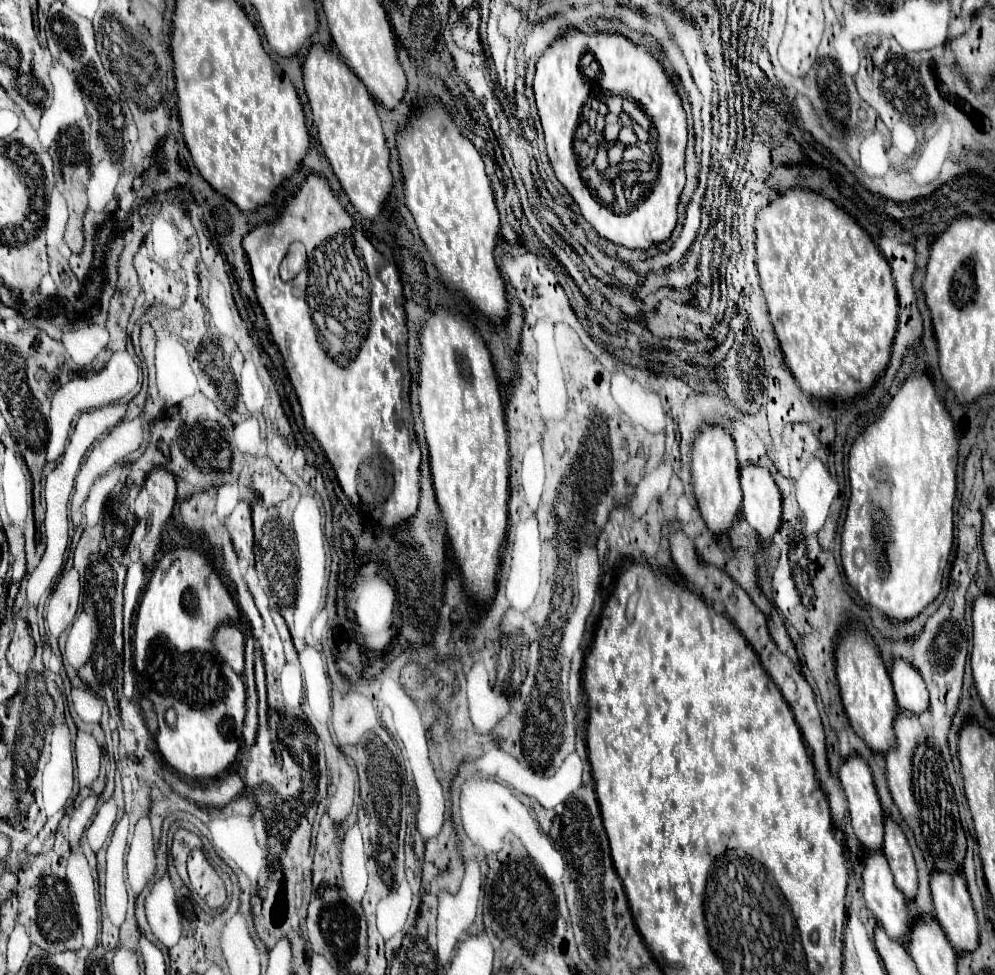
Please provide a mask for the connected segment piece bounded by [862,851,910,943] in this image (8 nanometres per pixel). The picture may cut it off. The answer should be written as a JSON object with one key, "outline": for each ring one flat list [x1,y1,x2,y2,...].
{"outline":[[882,851,864,855,862,879,864,879,864,901,866,901,866,907,874,913,878,923,886,929,886,933,892,939,904,943,908,927,910,927,910,911,908,911,908,905,906,905,906,897,902,895,902,891,898,891,898,887,894,883,892,871,890,871,888,861,886,861,886,855]]}

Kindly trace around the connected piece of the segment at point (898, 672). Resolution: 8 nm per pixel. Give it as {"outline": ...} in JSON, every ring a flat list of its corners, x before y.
{"outline":[[900,657,894,659,890,677,892,677,898,707,912,711,916,715,922,715,928,709,928,691,922,675,918,675,912,663]]}

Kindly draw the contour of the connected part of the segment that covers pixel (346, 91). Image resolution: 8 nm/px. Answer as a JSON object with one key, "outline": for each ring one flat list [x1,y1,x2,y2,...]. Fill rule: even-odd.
{"outline":[[314,45,302,65,304,87,312,107,320,145,338,177,344,193,360,215,374,219,388,193,392,191,392,173,388,169,390,153,376,113,376,103,356,73,332,49]]}

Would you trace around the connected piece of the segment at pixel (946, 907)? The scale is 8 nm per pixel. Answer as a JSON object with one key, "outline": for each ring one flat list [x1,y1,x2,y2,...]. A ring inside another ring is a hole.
{"outline":[[934,871,930,889,932,889,932,899,934,899,934,913,936,913,934,917,946,931,946,937,952,943,952,947,958,953,974,951,974,947,978,947,978,923,976,923,976,913,974,913,970,893,968,893,968,887,966,887,966,881,962,879,962,875]]}

